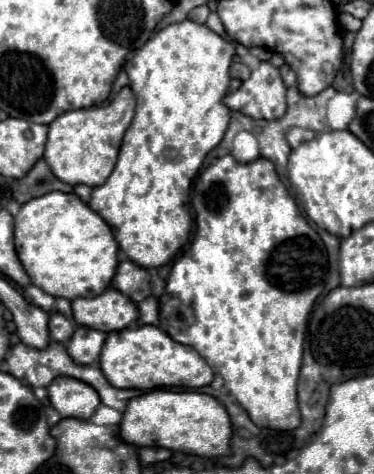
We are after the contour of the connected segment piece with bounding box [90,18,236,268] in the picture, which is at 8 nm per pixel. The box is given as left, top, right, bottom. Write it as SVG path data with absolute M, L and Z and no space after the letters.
M186 18L158 30L124 64L130 88L136 96L136 114L124 134L118 162L108 180L92 190L90 206L112 226L114 238L126 258L132 258L132 262L144 268L170 262L188 242L192 226L188 202L190 184L199 173L206 154L218 146L228 128L230 110L224 106L222 98L230 86L230 64L234 56L234 44L218 36L206 24Z

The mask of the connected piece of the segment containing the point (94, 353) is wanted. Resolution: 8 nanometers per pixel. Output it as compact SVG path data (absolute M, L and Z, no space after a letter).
M78 326L72 338L68 340L68 354L78 364L96 364L100 358L104 340L106 340L104 332L86 328L86 326Z

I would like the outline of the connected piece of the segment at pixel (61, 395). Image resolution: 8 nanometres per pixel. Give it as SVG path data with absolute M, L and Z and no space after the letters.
M70 376L54 378L48 386L48 394L52 406L60 412L62 418L90 420L100 406L98 392L90 384Z

